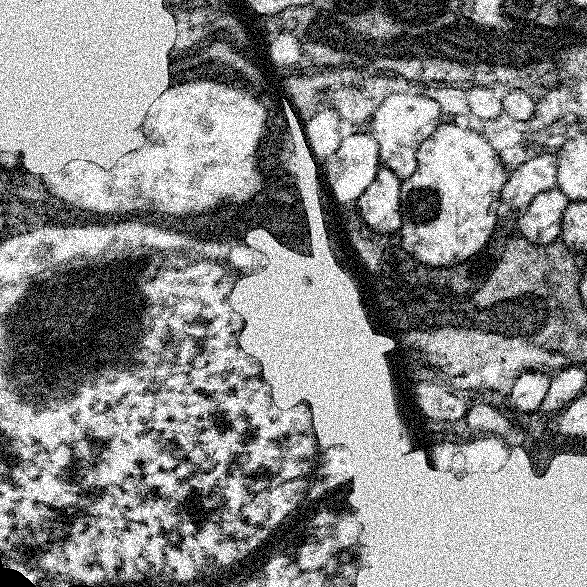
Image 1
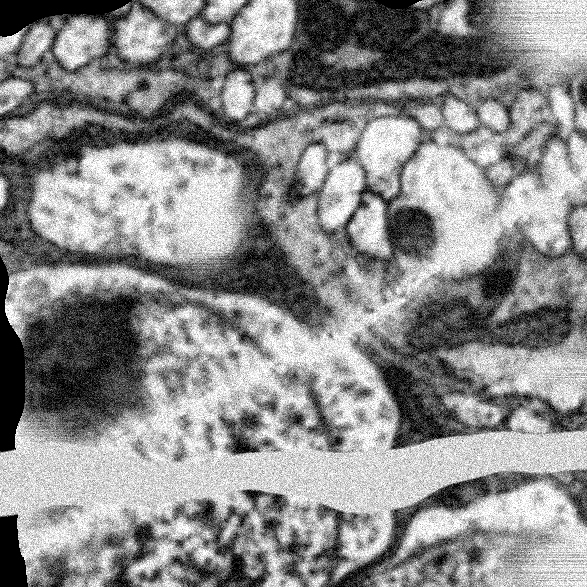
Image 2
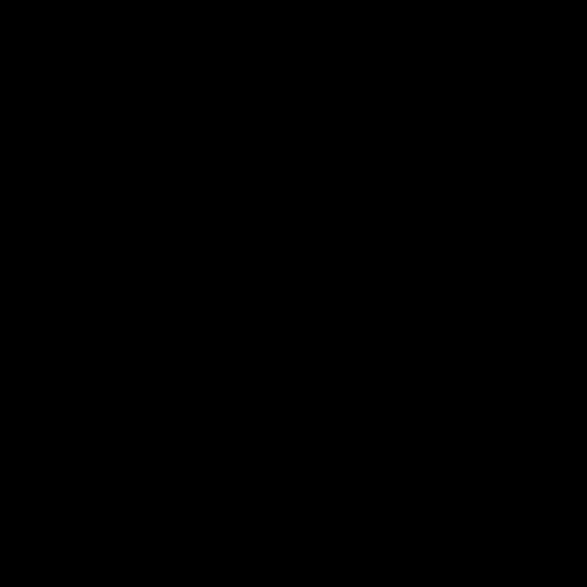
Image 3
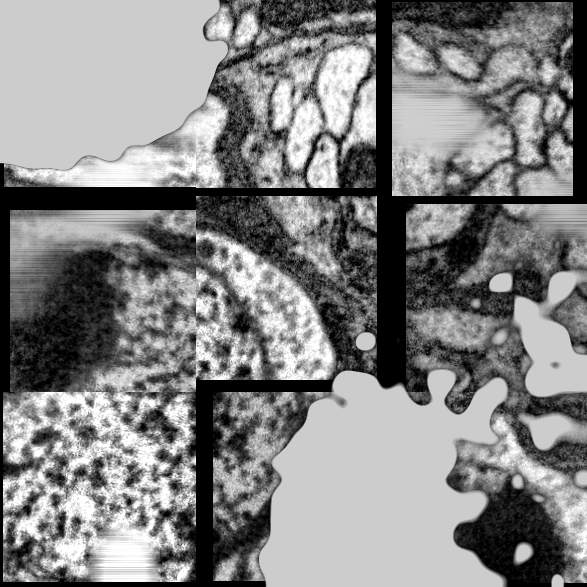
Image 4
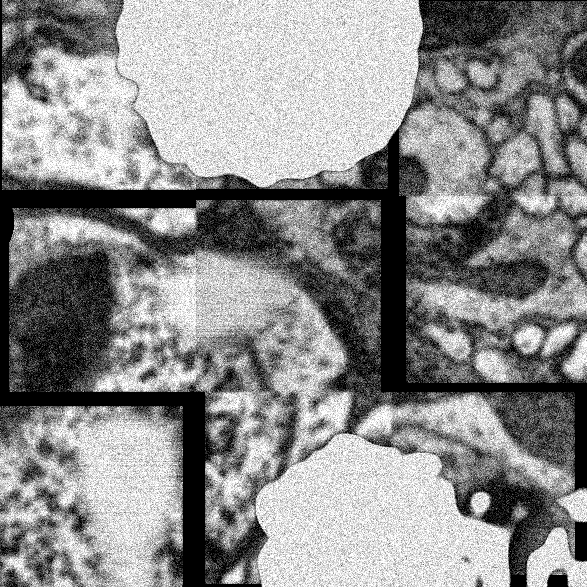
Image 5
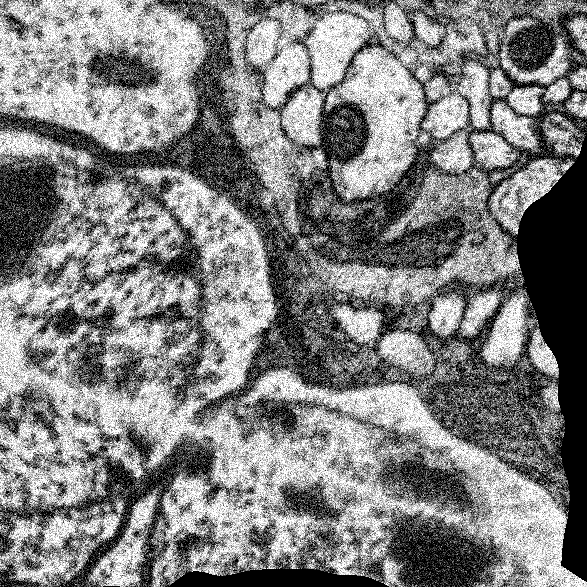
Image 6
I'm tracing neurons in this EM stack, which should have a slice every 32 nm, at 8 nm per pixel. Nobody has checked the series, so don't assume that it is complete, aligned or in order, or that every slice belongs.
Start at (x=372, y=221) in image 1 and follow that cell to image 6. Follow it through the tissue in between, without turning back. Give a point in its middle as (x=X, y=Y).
(x=301, y=121)

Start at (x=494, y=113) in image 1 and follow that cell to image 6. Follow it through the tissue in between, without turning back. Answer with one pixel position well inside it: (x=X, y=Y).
(x=398, y=26)

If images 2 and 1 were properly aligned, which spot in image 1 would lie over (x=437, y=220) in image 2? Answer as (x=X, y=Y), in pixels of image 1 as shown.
(x=447, y=195)

